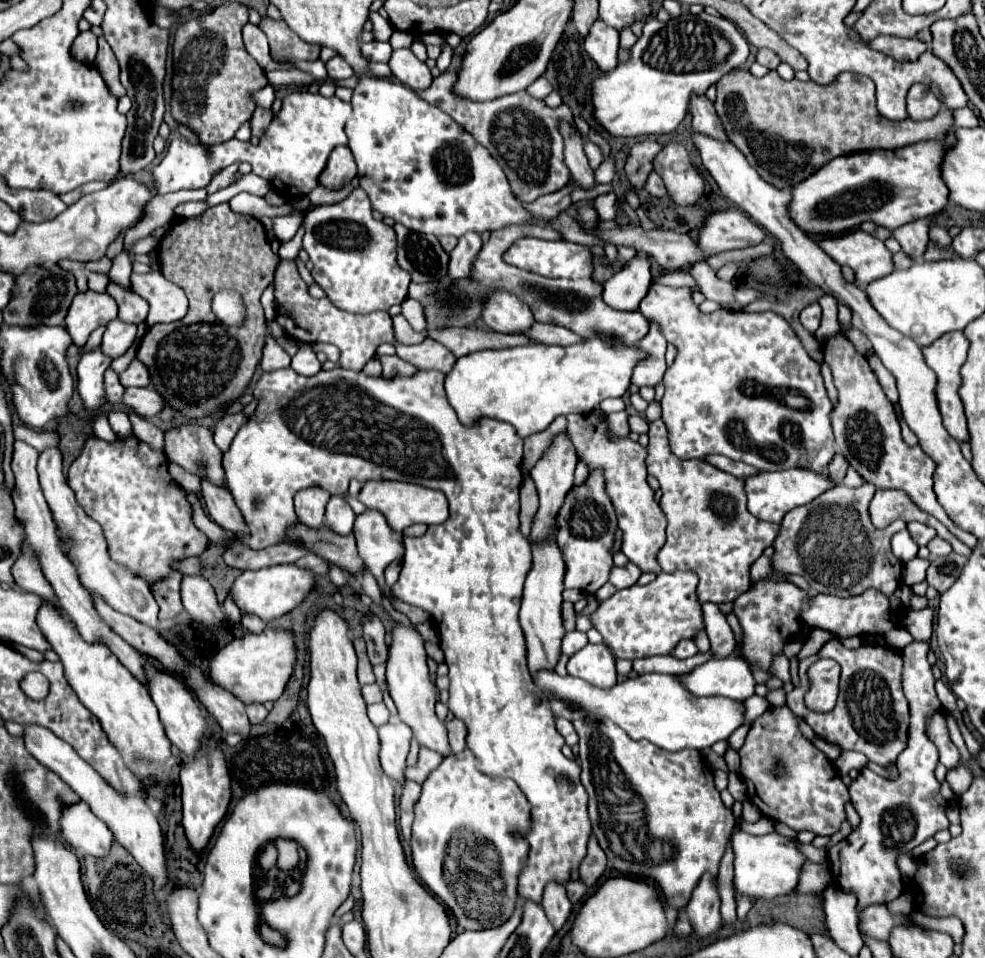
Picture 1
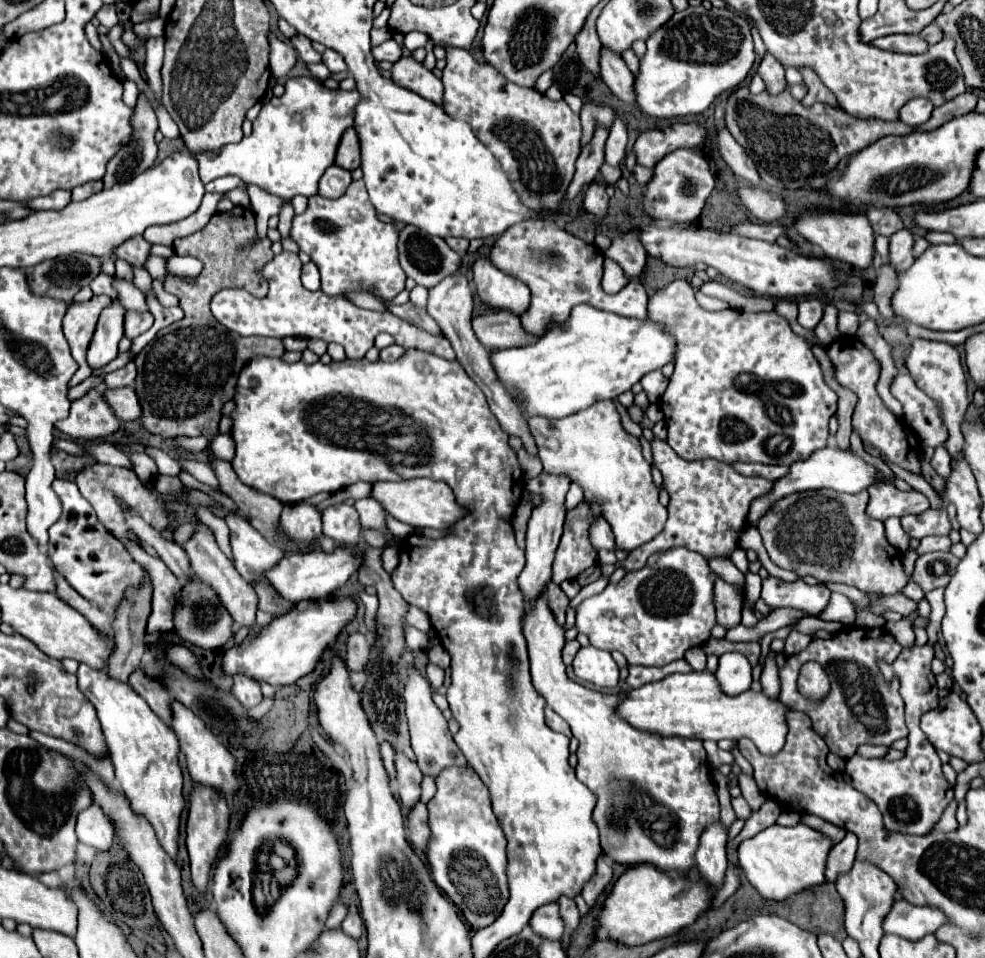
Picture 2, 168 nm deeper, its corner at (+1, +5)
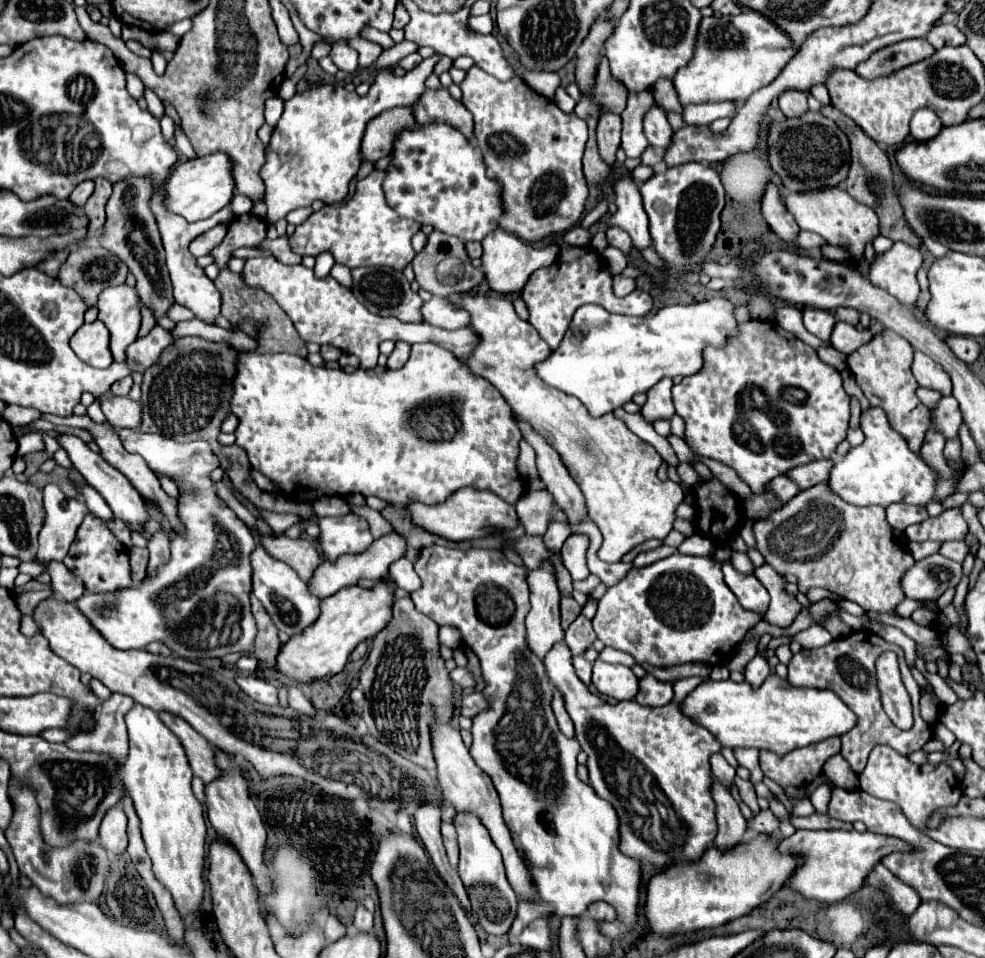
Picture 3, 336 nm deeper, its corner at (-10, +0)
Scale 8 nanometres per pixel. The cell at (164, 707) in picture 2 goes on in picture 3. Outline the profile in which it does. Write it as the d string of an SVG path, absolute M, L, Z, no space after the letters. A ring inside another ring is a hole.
M158 713L158 715L162 719L162 723L184 745L184 751L188 755L194 775L198 775L204 783L210 783L212 779L216 779L218 769L214 765L214 753L212 753L210 743L200 733L196 733L196 729L192 729L192 725L188 725L182 717L176 717L172 713Z

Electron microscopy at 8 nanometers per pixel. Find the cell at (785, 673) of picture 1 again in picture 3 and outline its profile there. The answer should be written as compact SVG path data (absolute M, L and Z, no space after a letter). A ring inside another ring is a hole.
M734 553L732 555L732 565L734 565L734 569L738 569L740 573L754 573L754 565L752 565L752 561L748 559L748 555L744 555L744 553Z

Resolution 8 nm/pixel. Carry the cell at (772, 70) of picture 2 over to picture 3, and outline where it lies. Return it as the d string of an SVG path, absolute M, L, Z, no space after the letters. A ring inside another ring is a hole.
M788 89L788 93L782 93L782 95L778 97L778 105L780 105L780 111L782 111L786 117L798 117L800 113L806 113L806 111L808 111L806 93L792 91L792 89Z

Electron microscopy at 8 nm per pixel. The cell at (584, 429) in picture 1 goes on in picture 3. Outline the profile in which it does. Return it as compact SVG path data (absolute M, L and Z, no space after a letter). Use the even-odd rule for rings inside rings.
M470 295L470 297L452 297L452 301L470 313L470 317L472 317L470 325L482 337L480 345L476 347L472 357L466 361L468 367L476 375L488 379L504 395L504 399L508 401L508 405L512 407L516 417L528 421L540 435L544 435L544 439L558 451L558 455L560 455L562 463L568 467L572 479L580 485L580 491L586 497L588 515L596 521L596 525L600 527L600 531L604 535L604 543L598 551L598 557L606 563L618 563L622 559L622 555L626 555L636 545L640 545L648 539L664 539L672 531L672 523L676 519L674 511L680 505L680 501L684 499L684 495L682 495L682 489L678 483L660 481L656 477L656 471L662 465L662 457L656 453L656 449L652 445L648 445L646 441L638 439L624 425L624 421L614 417L614 413L606 413L604 417L594 419L588 415L584 405L580 405L580 401L576 401L576 397L570 397L558 389L548 387L542 379L538 379L534 375L532 365L536 361L546 359L548 353L552 353L552 351L542 341L542 337L538 337L536 329L528 321L522 321L516 315L510 299L480 297L480 295L472 297Z

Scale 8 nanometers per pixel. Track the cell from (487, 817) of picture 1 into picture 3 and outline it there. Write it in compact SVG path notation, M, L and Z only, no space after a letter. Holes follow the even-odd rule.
M456 813L454 825L456 825L458 849L460 849L458 873L464 883L464 889L468 891L468 897L472 903L472 913L474 913L478 925L488 935L504 935L504 933L508 933L508 929L516 917L518 899L516 899L514 889L508 883L504 863L502 863L502 853L496 849L496 845L492 845L492 839L488 837L488 829L484 829L484 825L480 825L480 819L474 813Z

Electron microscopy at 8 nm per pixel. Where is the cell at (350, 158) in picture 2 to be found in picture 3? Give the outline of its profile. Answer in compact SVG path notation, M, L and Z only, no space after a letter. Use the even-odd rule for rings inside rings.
M396 107L392 111L384 111L378 117L374 117L366 125L366 131L362 137L362 151L360 151L362 161L376 163L378 159L390 155L396 133L400 131L400 127L406 127L406 125L408 127L414 125L412 109Z

